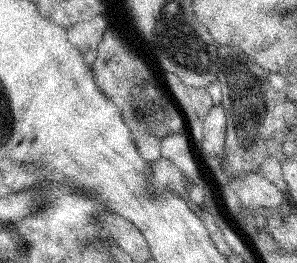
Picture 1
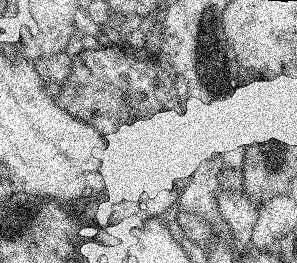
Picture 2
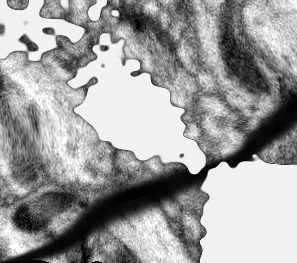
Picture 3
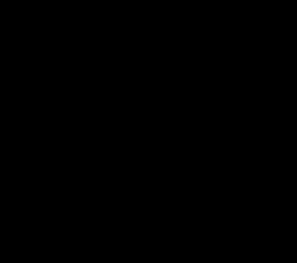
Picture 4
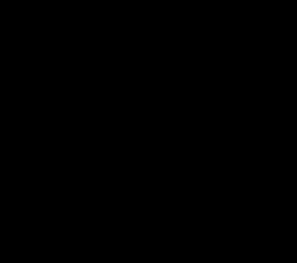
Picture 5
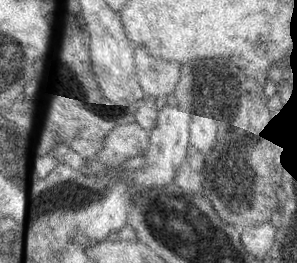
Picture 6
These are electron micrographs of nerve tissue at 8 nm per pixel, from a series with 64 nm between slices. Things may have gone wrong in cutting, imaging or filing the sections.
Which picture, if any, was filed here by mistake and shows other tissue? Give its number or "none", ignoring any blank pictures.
none

